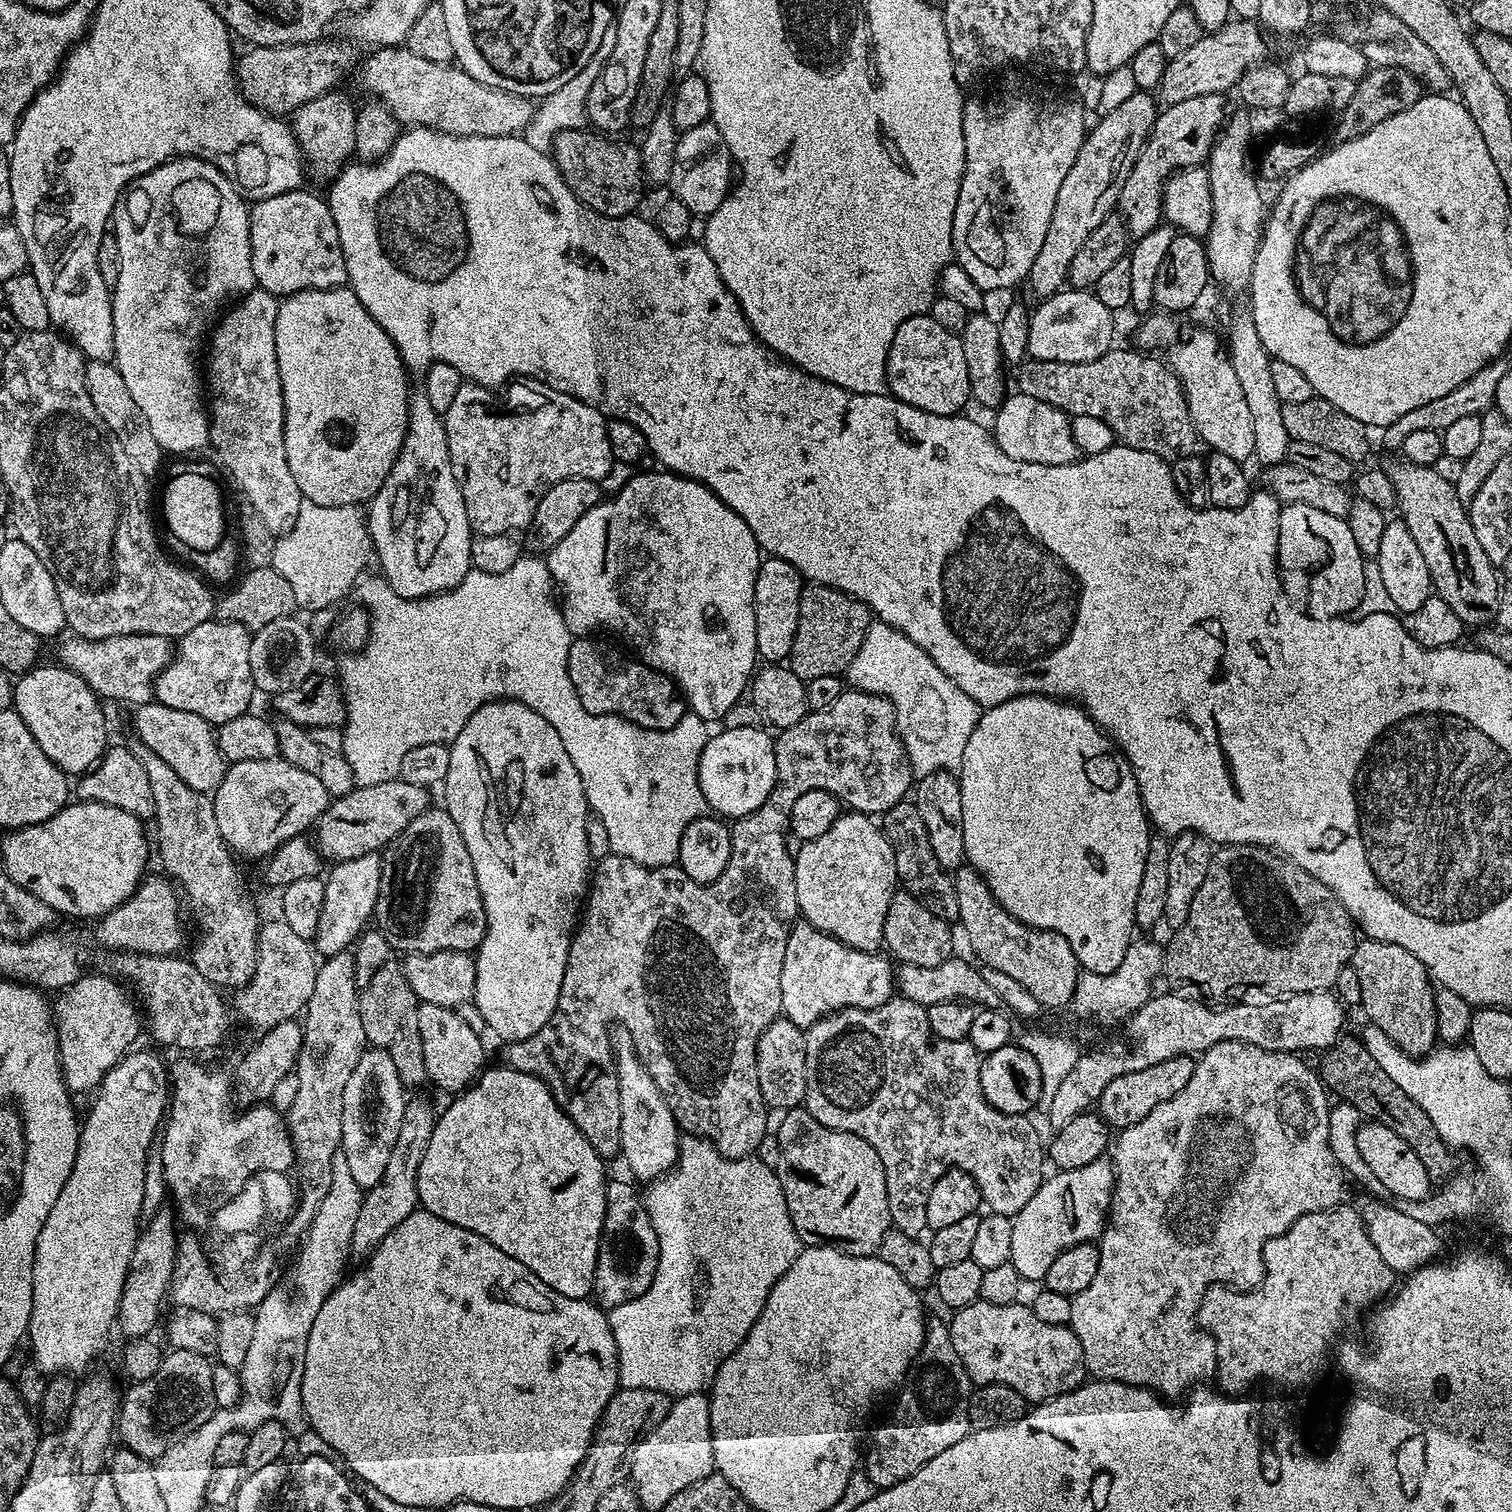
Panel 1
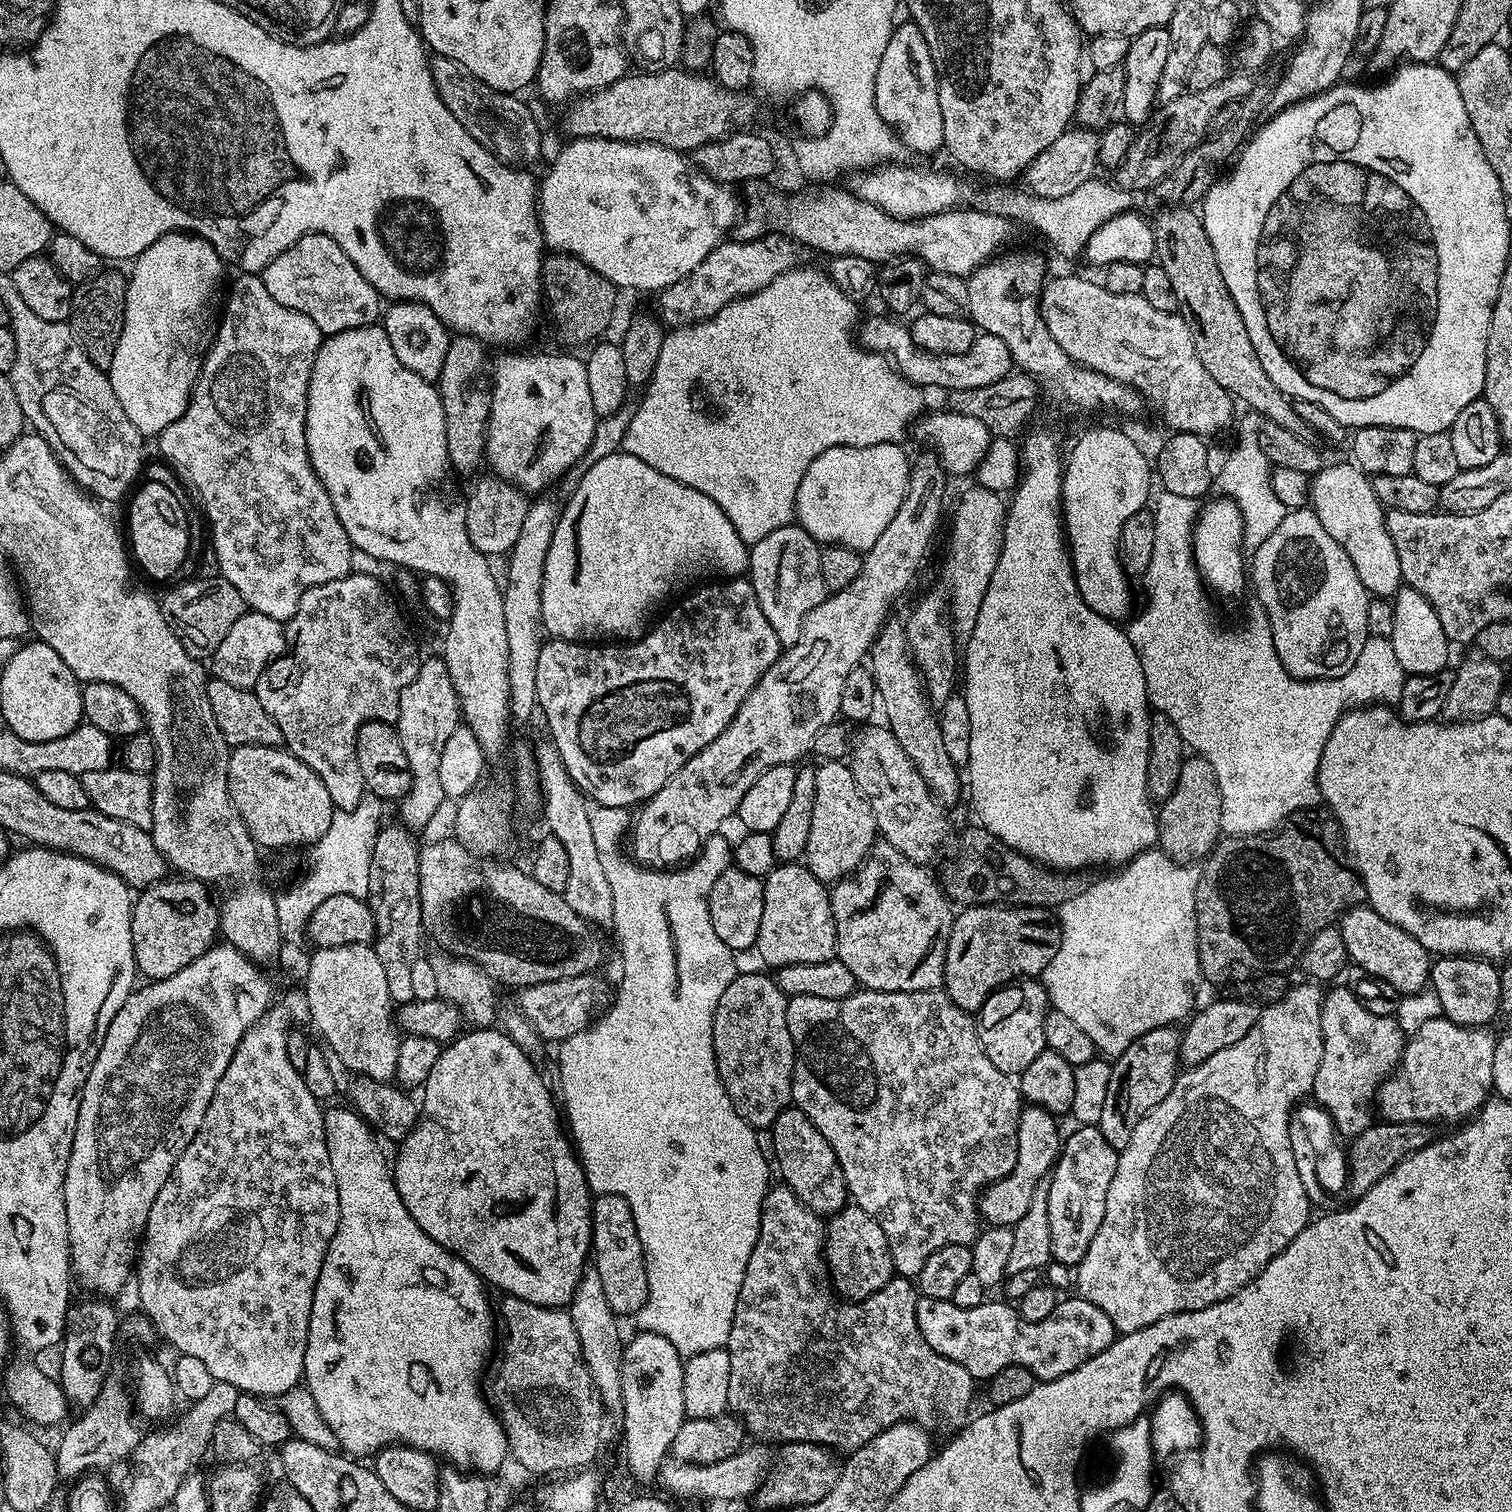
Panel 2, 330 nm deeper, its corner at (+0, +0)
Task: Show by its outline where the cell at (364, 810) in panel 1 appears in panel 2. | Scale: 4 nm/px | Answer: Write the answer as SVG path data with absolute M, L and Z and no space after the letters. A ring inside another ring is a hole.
M165 878L143 889L135 897L132 905L132 941L134 942L134 958L136 971L145 981L165 980L178 970L190 966L194 958L202 958L217 943L220 936L220 909L208 897L209 885L200 880L187 878Z

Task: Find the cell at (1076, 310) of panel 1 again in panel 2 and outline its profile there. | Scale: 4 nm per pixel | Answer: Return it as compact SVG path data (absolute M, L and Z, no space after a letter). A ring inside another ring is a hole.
M872 316L865 322L863 347L887 358L901 376L921 389L945 388L948 394L958 390L978 390L978 386L990 386L1004 380L1013 371L1012 355L1006 342L994 334L985 332L977 335L974 346L970 346L966 354L935 356L916 345L907 323L899 324L899 319L884 316Z

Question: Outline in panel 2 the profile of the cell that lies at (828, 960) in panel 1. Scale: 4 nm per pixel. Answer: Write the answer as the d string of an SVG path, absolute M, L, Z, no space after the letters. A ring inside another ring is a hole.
M780 862L763 877L762 926L754 949L772 970L791 964L826 962L836 954L836 927L829 889L803 863Z

